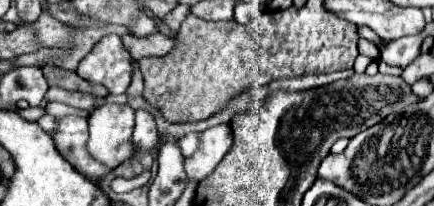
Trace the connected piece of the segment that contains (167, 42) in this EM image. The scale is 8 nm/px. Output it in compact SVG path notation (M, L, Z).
M154 34L148 38L136 38L136 36L120 36L122 44L130 48L130 54L134 60L140 60L144 56L162 56L168 54L174 46L178 36L164 36L164 34Z

